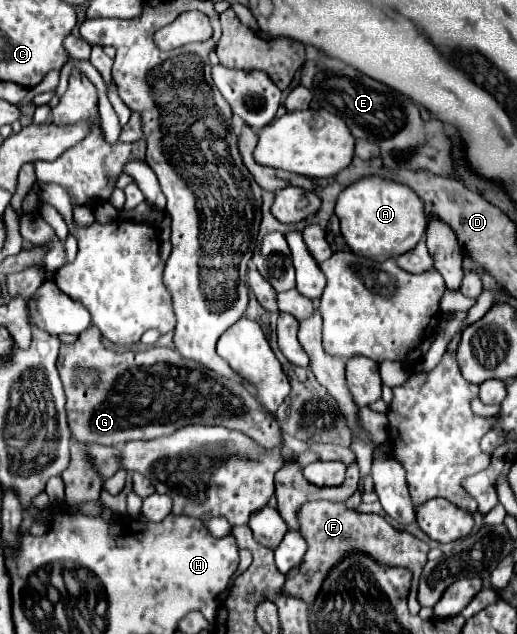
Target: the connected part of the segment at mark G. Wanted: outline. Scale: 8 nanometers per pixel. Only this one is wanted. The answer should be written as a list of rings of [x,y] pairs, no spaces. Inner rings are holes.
[[[90,326],[74,344],[60,346],[56,368],[68,398],[68,426],[78,442],[122,446],[132,440],[168,436],[188,424],[208,424],[240,430],[264,448],[282,446],[274,416],[260,408],[248,388],[182,358],[174,348],[152,346],[142,352],[114,352],[102,344],[100,330]],[[80,370],[96,372],[96,382],[92,386],[84,384]]]

